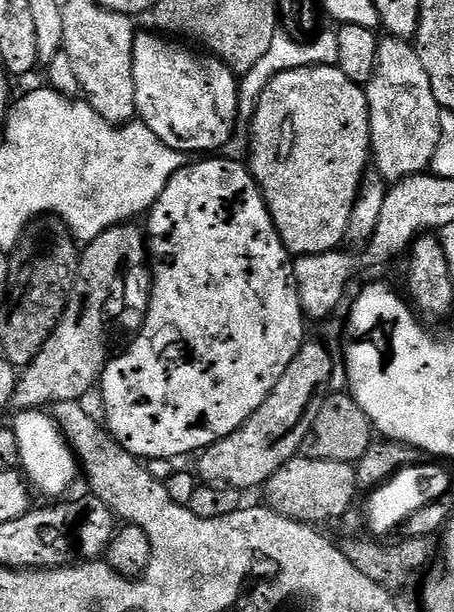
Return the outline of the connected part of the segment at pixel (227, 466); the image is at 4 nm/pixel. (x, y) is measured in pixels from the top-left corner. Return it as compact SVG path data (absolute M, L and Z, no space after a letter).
M313 339L307 340L296 351L292 363L276 379L276 387L256 407L256 411L232 435L212 443L197 454L198 469L196 473L203 482L211 485L231 485L234 489L249 491L265 486L284 463L299 456L312 423L316 423L322 401L331 392L330 380L334 377L334 357Z

